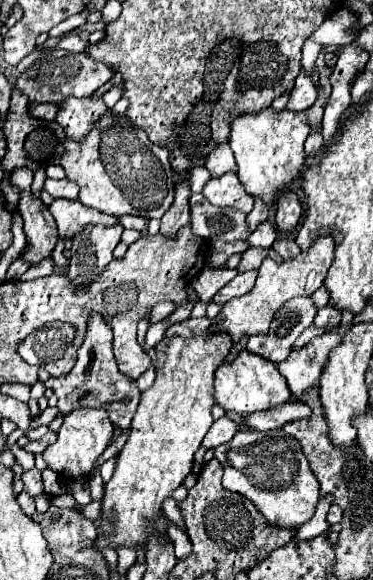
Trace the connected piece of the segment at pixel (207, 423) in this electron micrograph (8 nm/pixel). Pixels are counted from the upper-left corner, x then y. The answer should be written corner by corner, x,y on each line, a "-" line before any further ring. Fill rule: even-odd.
201,317
201,319
185,319
185,321
181,321
181,323
173,323
173,325
167,327
167,331
165,331
165,335
163,335
163,339
167,341
167,347
165,347
165,363
155,371
155,375
157,375
157,377
155,377
155,383
153,383
147,391
141,393
141,401
139,401
137,413
135,413
135,417
133,417
133,421
131,421
129,439
127,439
127,443
125,443
125,447
121,449
119,457
117,457
117,465
115,465
115,473
113,473
111,481
105,485
105,497
103,497
103,525
101,525
103,537
95,541
97,551
101,551
105,545
111,545
113,549
117,549
117,547
123,545
123,547
129,547
129,549
135,549
135,551
137,551
139,545
145,547
147,537
149,537
149,531
153,529
153,527
147,529
147,519
157,519
157,529
161,531
161,535
167,535
167,523
169,523
169,521
167,521
165,517
159,519
159,515
161,515
161,503
163,503
163,499
169,497
169,495
173,493
173,489
179,487
179,485
183,483
183,479
191,473
191,467
193,467
193,453
199,449
199,445
201,445
201,441
203,441
203,437
205,437
205,433
209,431
209,427
211,427
211,423
213,423
211,407
213,407
213,403
215,403
215,397
213,397
215,367
219,367
219,365
225,361
225,357
227,357
227,353
231,351
231,345
233,345
229,333
225,333
225,331
209,331
211,325
213,325
213,321
211,321
209,317
-
111,513
117,513
117,523
115,523
115,525
111,525

